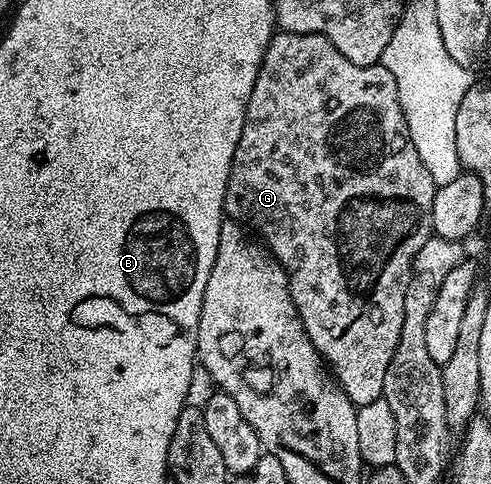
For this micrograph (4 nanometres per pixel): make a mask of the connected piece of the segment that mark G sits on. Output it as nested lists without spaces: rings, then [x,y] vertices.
[[[274,32],[271,43],[263,55],[255,87],[251,87],[251,99],[247,103],[247,115],[243,123],[243,135],[235,147],[233,166],[229,172],[229,182],[225,188],[224,216],[231,221],[244,225],[263,242],[266,249],[277,258],[289,276],[291,299],[303,319],[303,327],[311,343],[319,351],[325,364],[329,366],[341,390],[360,407],[375,403],[382,398],[383,375],[395,355],[399,343],[399,331],[403,331],[403,299],[407,296],[407,287],[413,280],[413,260],[419,255],[419,247],[427,243],[433,232],[433,200],[437,194],[437,184],[431,179],[427,167],[411,143],[407,131],[407,119],[399,103],[399,91],[395,87],[395,75],[384,69],[381,64],[356,65],[344,57],[322,33],[286,33]]]

